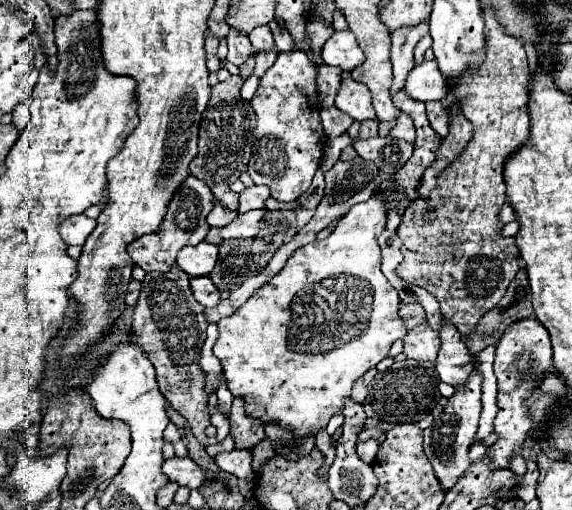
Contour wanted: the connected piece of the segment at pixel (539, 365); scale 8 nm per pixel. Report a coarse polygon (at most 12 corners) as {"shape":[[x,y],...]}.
{"shape":[[522,319],[496,345],[492,471],[510,469],[532,427],[530,373],[552,367],[550,335]]}

